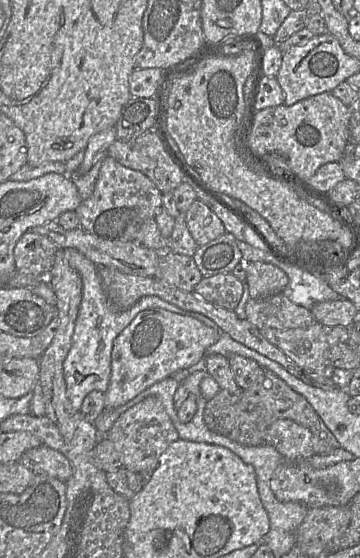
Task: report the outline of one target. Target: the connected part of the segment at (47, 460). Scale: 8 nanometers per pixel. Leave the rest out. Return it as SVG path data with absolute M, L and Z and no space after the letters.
M44 444L27 450L19 461L35 475L45 474L63 482L67 482L72 475L72 465L64 453Z

